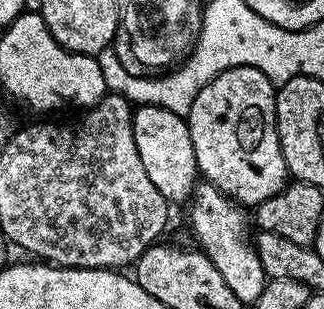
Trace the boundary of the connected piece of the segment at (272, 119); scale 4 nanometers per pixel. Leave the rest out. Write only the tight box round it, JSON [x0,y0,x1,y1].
[186,68,290,206]

